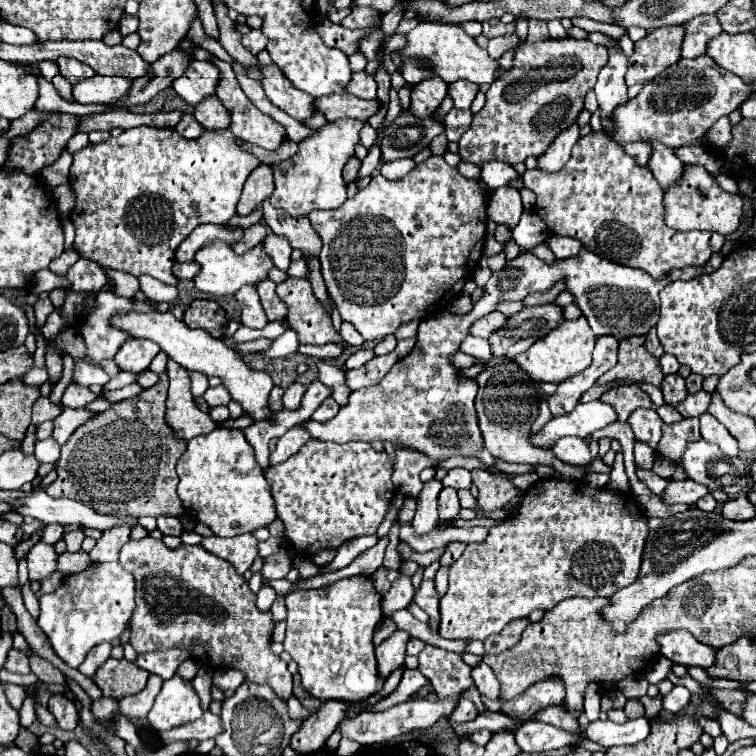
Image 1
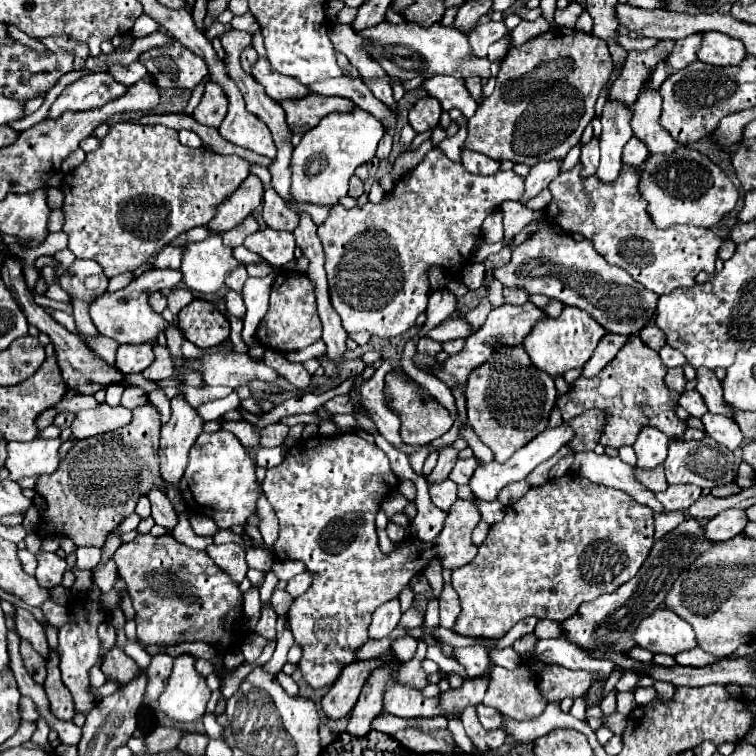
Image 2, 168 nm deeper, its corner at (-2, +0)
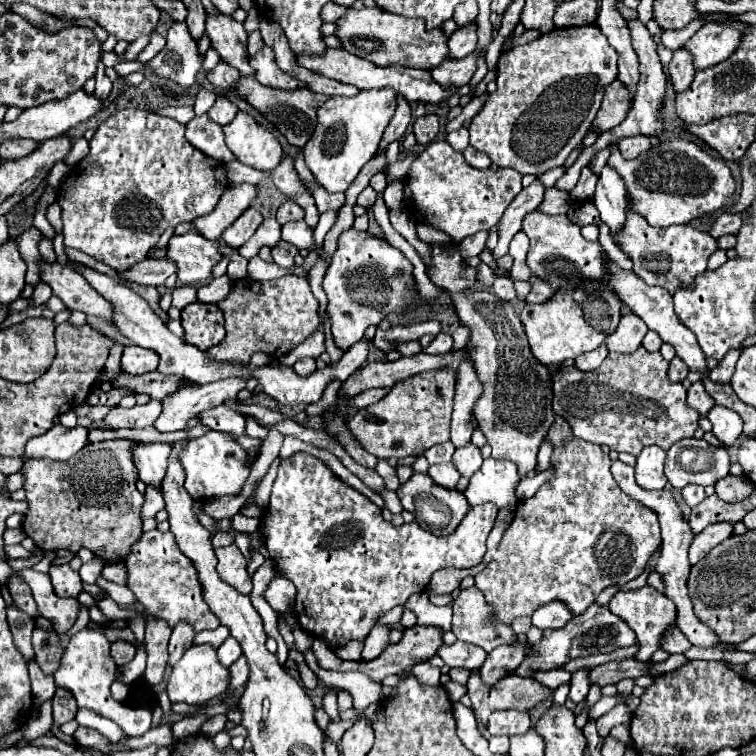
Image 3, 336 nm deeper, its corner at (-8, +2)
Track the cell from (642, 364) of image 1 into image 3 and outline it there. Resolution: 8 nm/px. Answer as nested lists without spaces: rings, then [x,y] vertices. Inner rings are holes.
[[[643,346],[631,354],[609,354],[603,364],[591,372],[581,372],[575,366],[563,368],[553,374],[553,410],[571,424],[573,434],[581,440],[607,444],[611,450],[631,452],[635,456],[651,444],[667,450],[683,438],[693,438],[699,420],[699,412],[689,408],[685,402],[685,388],[667,378],[667,368],[669,362],[663,360],[659,352],[647,352]]]

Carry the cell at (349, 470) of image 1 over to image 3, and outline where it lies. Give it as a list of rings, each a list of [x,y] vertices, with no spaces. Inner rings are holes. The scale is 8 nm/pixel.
[[[297,452],[279,464],[271,502],[261,518],[261,532],[265,534],[265,546],[277,572],[297,586],[297,600],[291,612],[297,624],[305,632],[319,636],[329,650],[335,652],[351,640],[365,640],[369,630],[387,610],[405,604],[411,594],[427,590],[431,574],[439,568],[471,568],[479,564],[495,516],[495,504],[471,506],[457,530],[449,536],[435,536],[417,522],[395,528],[381,518],[379,506],[335,476],[323,460],[307,452]]]

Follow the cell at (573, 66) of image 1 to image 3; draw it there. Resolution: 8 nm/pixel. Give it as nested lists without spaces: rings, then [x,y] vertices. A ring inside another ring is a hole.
[[[595,24],[577,28],[555,28],[535,42],[509,48],[497,62],[497,90],[489,96],[483,110],[469,126],[471,146],[485,152],[493,164],[501,168],[515,168],[521,174],[541,176],[543,172],[563,166],[573,148],[589,132],[607,84],[617,78],[617,52]]]

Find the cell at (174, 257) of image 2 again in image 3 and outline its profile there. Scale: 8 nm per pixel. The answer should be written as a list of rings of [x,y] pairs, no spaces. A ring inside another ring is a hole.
[[[159,258],[159,260],[143,260],[131,268],[131,272],[123,272],[121,276],[137,282],[137,284],[151,284],[151,286],[163,286],[165,280],[175,274],[175,262],[169,258]]]

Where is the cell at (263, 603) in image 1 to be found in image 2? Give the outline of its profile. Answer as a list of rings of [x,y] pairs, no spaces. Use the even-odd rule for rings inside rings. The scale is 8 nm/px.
[[[263,606],[261,608],[261,618],[257,622],[257,634],[267,638],[267,640],[277,640],[275,636],[275,620],[277,620],[277,614],[271,606]]]

